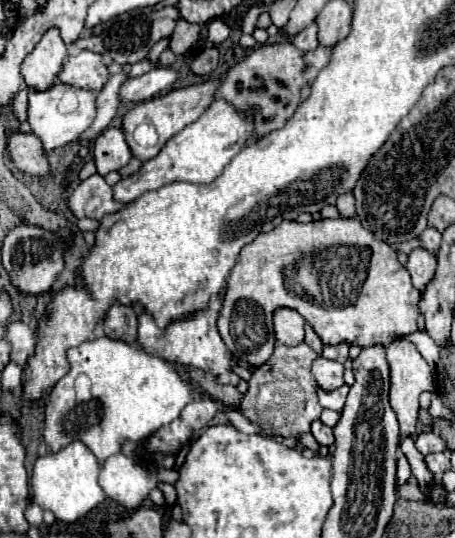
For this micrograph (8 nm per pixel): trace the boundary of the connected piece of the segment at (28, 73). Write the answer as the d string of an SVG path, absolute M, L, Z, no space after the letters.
M50 29L42 35L34 51L22 63L24 83L34 91L46 91L54 85L62 63L66 59L66 43L58 29Z

